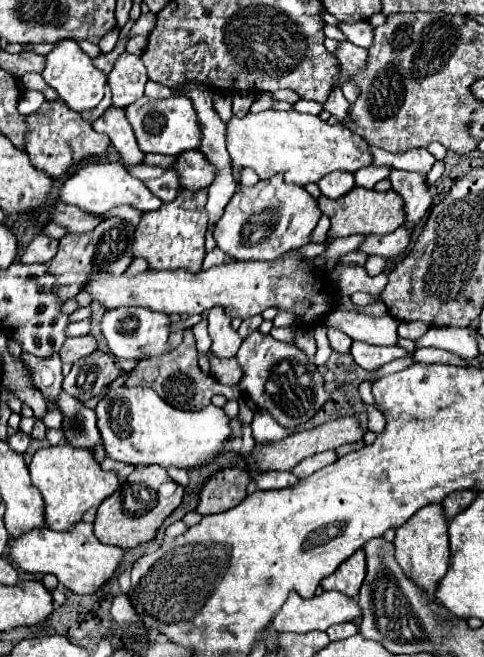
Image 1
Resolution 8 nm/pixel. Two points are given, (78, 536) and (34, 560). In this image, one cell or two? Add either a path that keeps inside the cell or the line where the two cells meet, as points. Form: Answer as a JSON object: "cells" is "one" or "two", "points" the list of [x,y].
{"cells":"one","points":[[53,561]]}

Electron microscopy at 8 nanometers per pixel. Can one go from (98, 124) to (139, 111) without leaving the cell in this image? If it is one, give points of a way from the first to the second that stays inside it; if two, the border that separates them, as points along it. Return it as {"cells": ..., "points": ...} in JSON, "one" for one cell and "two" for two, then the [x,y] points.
{"cells":"two","points":[[124,108],[127,119],[129,120],[131,127],[133,128],[139,149],[144,154]]}

